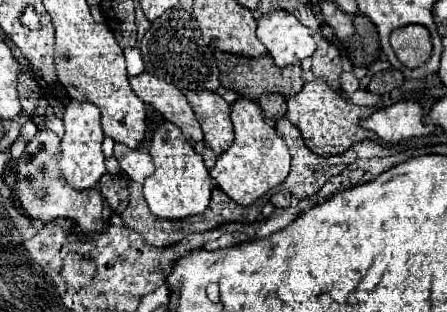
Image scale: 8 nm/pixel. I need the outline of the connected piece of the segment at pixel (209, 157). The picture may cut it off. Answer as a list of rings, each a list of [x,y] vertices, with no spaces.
[[[202,141],[202,143],[198,143],[198,145],[194,145],[194,149],[202,155],[202,159],[204,159],[204,163],[206,163],[206,167],[208,169],[214,169],[214,163],[216,163],[216,159],[218,159],[218,155]]]

